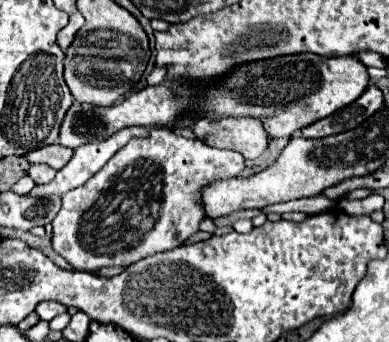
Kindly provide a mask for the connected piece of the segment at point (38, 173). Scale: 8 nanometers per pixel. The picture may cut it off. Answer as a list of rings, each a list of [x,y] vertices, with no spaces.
[[[32,164],[30,170],[28,170],[28,176],[34,180],[36,186],[38,184],[48,184],[56,176],[56,170],[52,170],[46,164]]]

